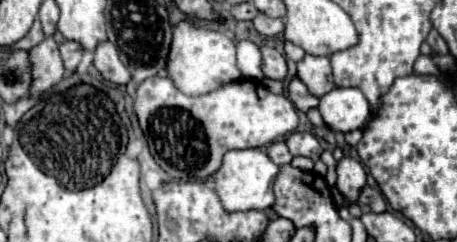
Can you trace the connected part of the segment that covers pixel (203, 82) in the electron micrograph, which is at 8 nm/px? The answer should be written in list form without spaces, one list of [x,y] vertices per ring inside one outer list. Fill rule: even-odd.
[[[186,20],[178,22],[172,32],[172,46],[168,52],[168,76],[176,84],[176,88],[188,96],[200,96],[216,90],[222,84],[240,80],[242,74],[236,68],[236,48],[234,42],[216,30],[194,26]]]

